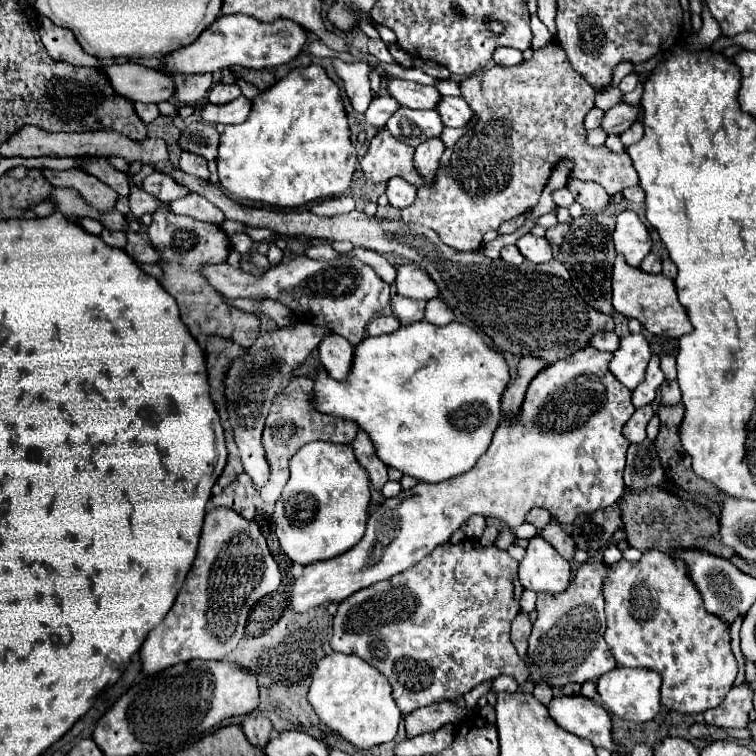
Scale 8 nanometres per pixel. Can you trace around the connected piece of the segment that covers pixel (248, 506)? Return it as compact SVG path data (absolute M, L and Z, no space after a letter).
M243 472L239 474L221 494L213 496L213 506L227 506L233 508L237 514L241 514L247 520L253 520L256 515L254 496L257 489L251 478Z

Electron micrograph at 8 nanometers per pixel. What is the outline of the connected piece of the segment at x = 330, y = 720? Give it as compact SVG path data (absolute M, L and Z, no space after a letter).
M337 652L319 660L307 700L325 726L357 748L373 748L377 744L391 742L403 716L391 698L391 684L379 670L369 666L359 656Z

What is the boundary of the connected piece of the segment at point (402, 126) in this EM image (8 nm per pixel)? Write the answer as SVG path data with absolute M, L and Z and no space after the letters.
M399 108L389 118L387 128L397 140L417 148L421 142L425 142L425 138L439 136L443 130L443 122L435 110Z

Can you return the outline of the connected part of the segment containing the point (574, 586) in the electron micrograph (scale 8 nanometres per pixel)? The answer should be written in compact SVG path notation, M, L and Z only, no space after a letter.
M601 560L585 562L575 570L575 578L565 594L537 594L537 620L533 622L527 650L527 664L535 682L545 682L549 686L563 686L569 682L583 684L587 680L597 680L601 674L617 666L603 640L605 614L601 582L605 578L605 570L607 566Z

